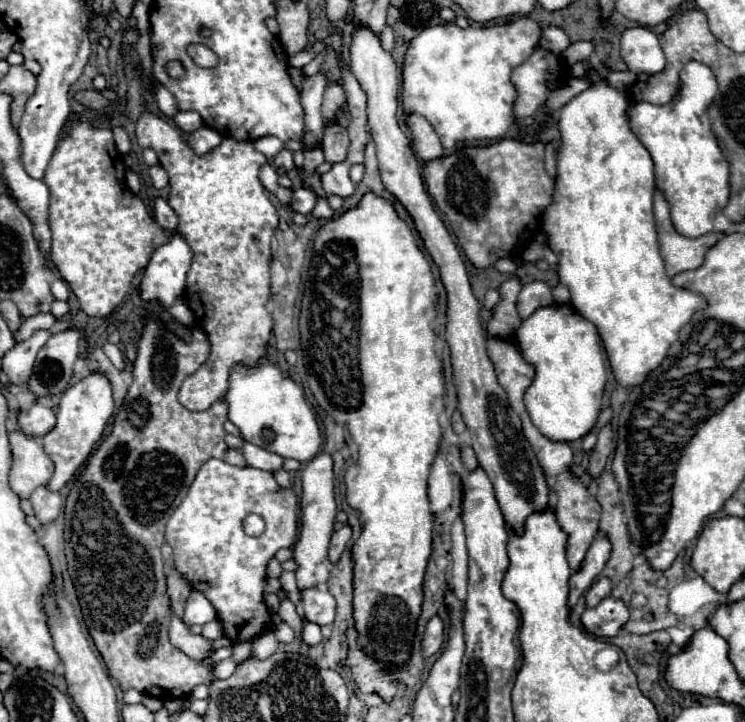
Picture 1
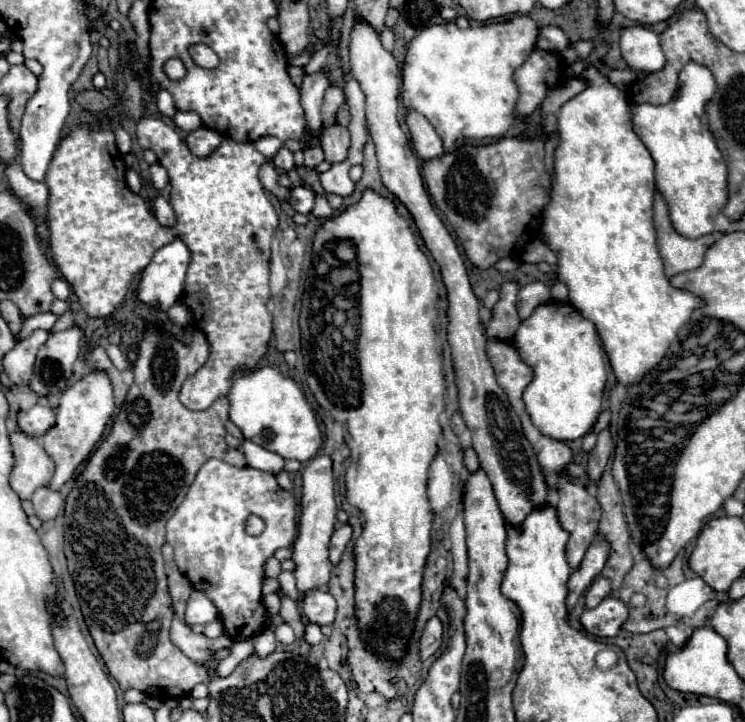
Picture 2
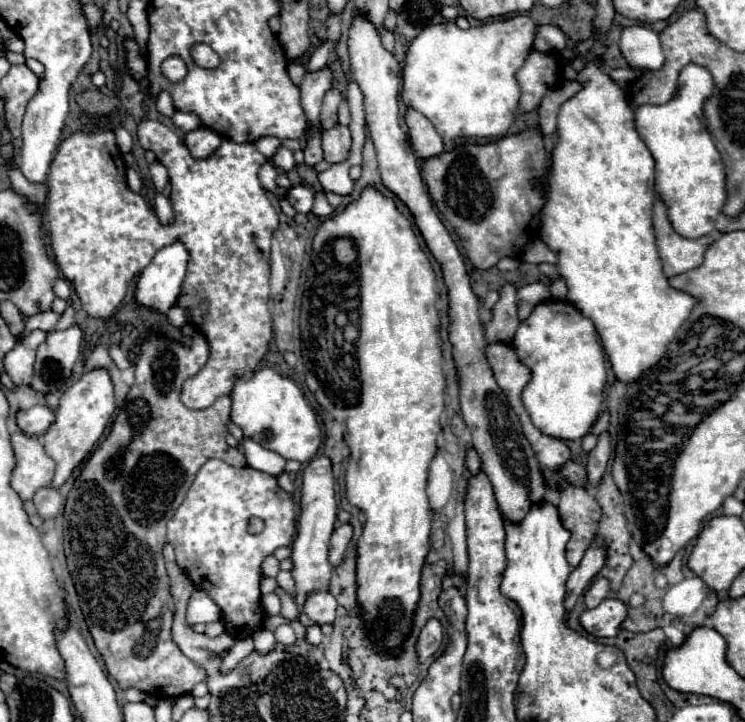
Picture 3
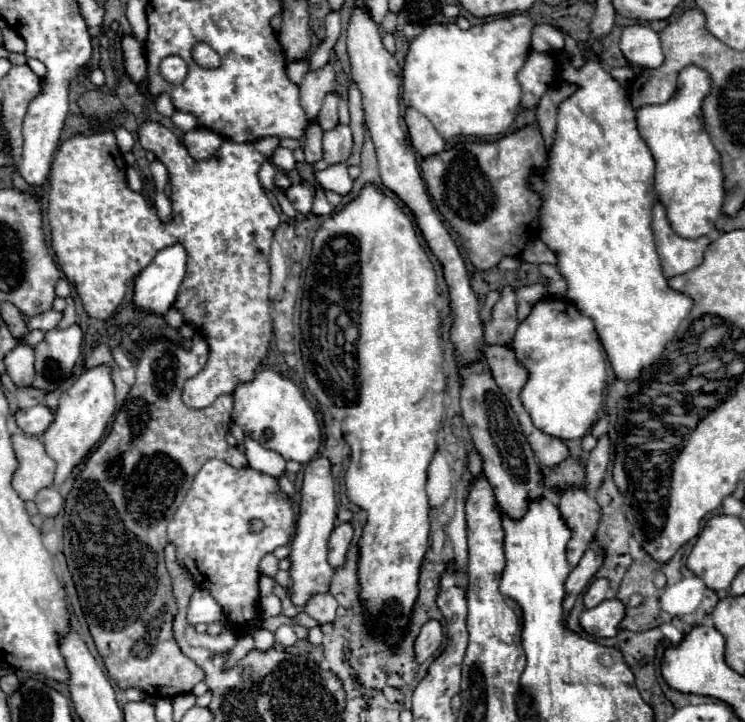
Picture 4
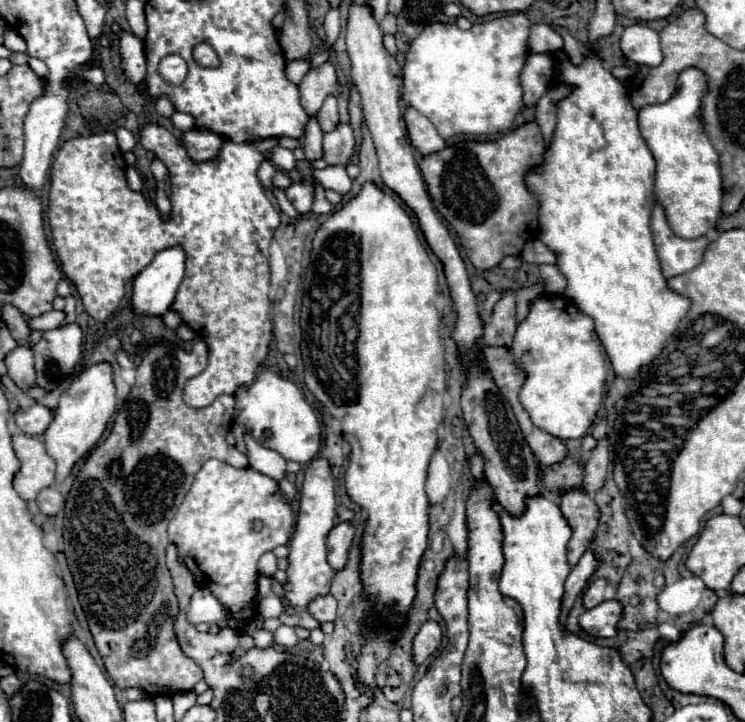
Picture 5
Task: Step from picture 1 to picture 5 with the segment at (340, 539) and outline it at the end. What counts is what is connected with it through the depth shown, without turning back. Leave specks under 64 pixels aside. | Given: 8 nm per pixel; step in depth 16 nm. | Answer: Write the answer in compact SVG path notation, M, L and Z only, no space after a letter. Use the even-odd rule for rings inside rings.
M340 522L332 528L332 532L328 532L328 564L334 570L340 570L344 564L348 564L348 552L352 548L354 534L356 528L352 522Z

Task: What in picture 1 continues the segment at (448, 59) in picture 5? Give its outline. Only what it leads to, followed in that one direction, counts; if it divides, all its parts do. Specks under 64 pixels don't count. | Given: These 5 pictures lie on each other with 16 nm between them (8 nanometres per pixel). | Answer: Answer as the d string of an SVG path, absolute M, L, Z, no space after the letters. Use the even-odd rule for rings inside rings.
M520 16L508 24L492 26L470 26L458 28L454 22L424 28L408 46L402 66L402 104L406 114L422 114L436 130L444 148L452 148L458 140L482 140L482 138L504 138L506 130L514 124L514 102L516 86L512 84L512 72L518 68L536 48L540 40L540 26Z

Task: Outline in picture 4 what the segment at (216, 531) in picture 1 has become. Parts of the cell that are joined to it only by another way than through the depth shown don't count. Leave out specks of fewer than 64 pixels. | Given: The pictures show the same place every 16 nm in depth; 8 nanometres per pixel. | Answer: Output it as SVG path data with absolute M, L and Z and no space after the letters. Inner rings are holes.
M208 460L196 474L192 488L188 490L182 506L168 524L168 540L176 546L176 556L182 566L188 568L198 588L206 588L216 596L218 604L226 610L230 620L236 620L236 634L244 634L246 626L258 618L258 562L264 554L272 552L276 546L286 546L294 532L294 510L292 502L278 488L272 476L256 472L254 468L232 468L222 460ZM252 520L262 520L264 528L252 532Z

